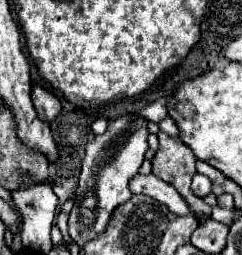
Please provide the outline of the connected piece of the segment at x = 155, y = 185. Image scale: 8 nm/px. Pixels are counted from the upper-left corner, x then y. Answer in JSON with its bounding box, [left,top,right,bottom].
[129,174,191,214]

